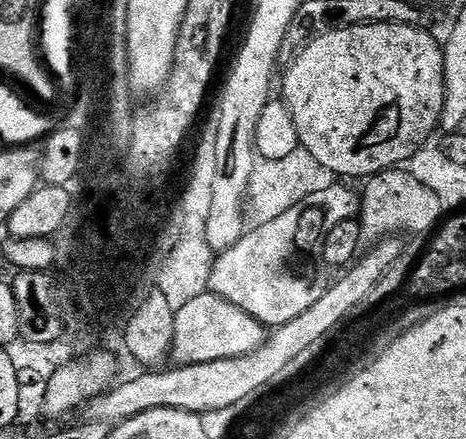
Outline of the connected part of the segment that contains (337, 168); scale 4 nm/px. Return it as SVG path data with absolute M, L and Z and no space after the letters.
M362 23L358 27L347 27L345 25L335 26L333 29L323 30L321 33L309 40L293 56L294 64L286 71L286 76L281 76L280 92L281 98L288 105L296 121L296 127L300 133L300 144L320 161L320 165L327 171L338 175L351 175L354 179L366 181L373 175L390 168L397 168L411 159L418 150L427 142L426 139L435 130L439 130L442 121L442 110L444 109L444 57L442 56L443 44L438 43L422 27L412 25L400 25L399 23Z

